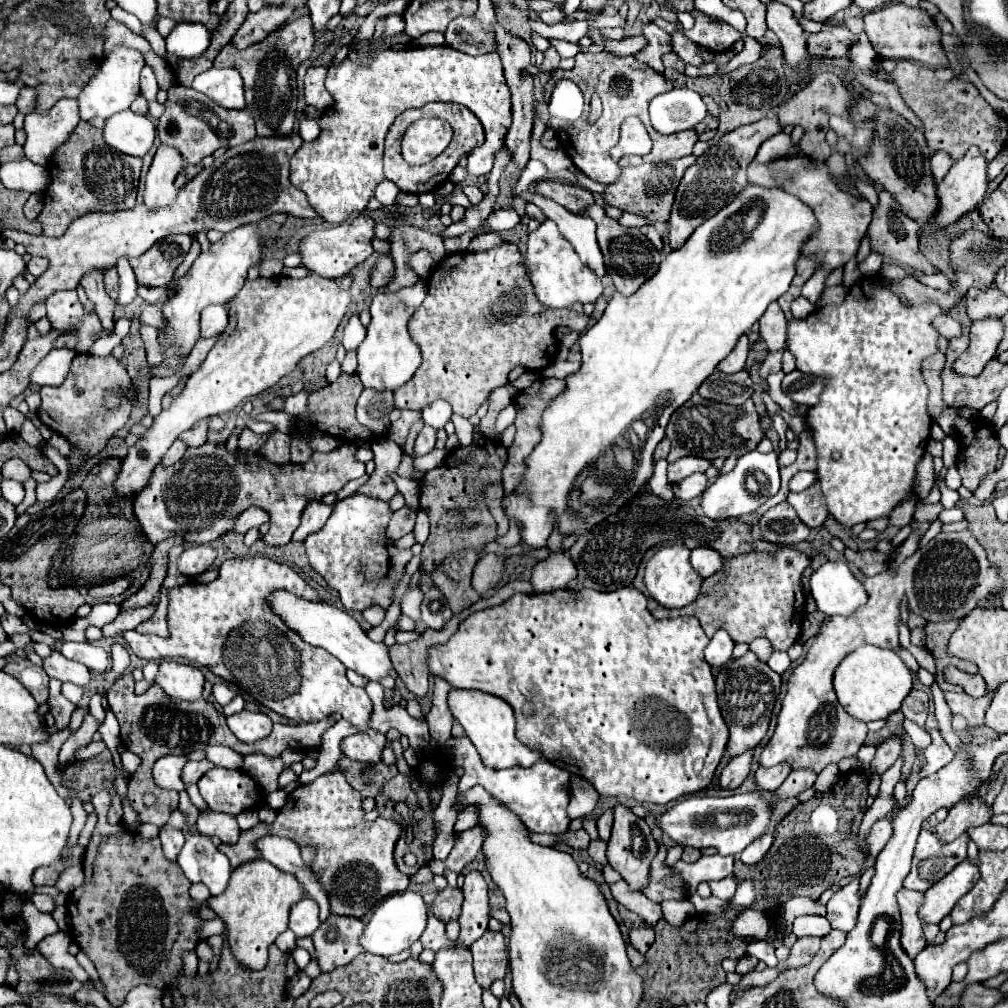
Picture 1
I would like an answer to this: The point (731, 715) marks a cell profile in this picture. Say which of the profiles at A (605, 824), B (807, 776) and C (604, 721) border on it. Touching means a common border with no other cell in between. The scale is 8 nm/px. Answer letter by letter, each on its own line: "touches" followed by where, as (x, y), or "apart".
A: apart
B: apart
C: touches (721, 715)

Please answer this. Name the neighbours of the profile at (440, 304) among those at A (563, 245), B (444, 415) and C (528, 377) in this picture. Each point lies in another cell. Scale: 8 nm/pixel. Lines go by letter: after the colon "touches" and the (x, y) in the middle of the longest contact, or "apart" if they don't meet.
A: touches (534, 295)
B: touches (441, 399)
C: touches (533, 370)

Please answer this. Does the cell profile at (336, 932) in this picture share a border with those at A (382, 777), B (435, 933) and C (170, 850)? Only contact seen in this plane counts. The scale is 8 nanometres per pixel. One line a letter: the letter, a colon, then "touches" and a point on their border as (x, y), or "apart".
A: apart
B: apart
C: apart

